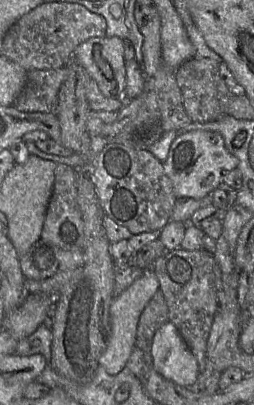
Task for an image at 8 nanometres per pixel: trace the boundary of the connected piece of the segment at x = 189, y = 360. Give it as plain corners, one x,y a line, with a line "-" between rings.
171,321
156,331
151,351
154,368
163,377
184,387
197,383
197,359

